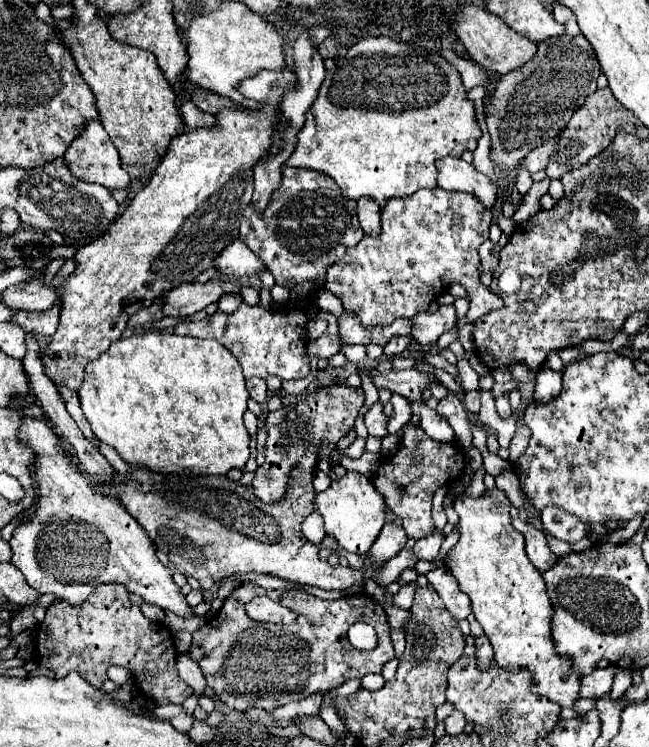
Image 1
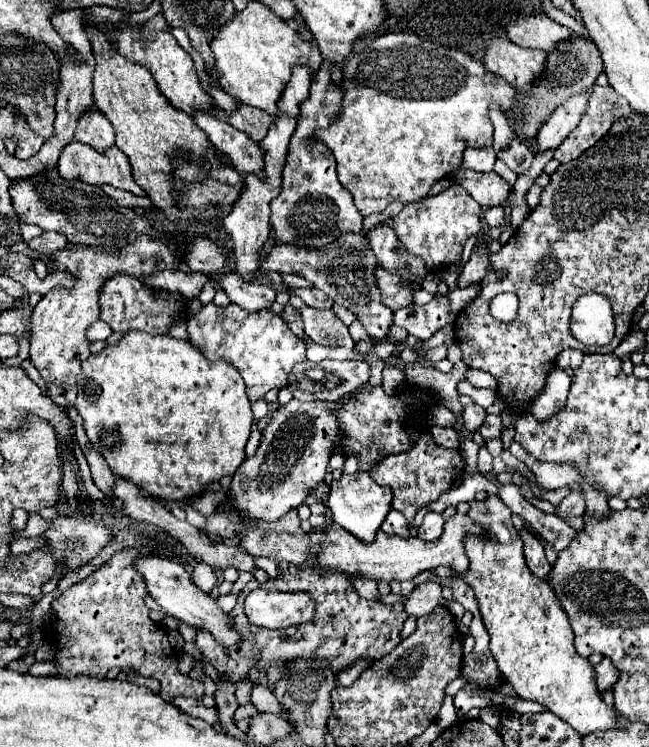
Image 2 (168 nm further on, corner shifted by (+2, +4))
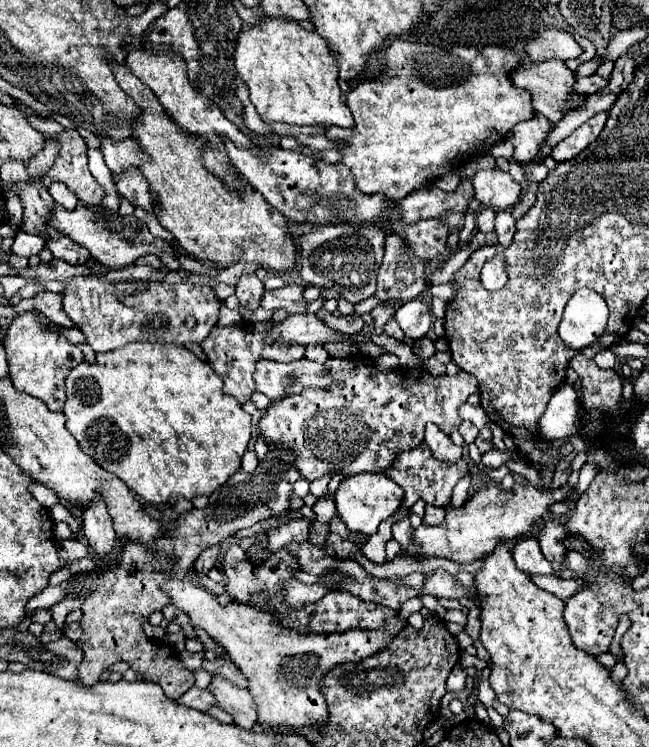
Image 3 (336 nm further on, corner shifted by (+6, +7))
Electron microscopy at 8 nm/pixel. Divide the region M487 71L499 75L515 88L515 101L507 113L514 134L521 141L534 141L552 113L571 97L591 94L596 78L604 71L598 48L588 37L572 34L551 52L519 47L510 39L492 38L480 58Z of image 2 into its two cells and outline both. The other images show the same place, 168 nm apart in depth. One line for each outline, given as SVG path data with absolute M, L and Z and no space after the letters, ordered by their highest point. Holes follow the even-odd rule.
M572 34L570 38L557 43L553 51L547 52L544 70L530 88L515 88L515 101L507 114L516 137L527 143L534 141L540 128L564 102L577 95L591 94L596 78L603 71L602 57L590 38Z
M492 38L485 47L482 65L487 71L499 75L514 88L530 88L544 70L547 52L519 47L510 39Z

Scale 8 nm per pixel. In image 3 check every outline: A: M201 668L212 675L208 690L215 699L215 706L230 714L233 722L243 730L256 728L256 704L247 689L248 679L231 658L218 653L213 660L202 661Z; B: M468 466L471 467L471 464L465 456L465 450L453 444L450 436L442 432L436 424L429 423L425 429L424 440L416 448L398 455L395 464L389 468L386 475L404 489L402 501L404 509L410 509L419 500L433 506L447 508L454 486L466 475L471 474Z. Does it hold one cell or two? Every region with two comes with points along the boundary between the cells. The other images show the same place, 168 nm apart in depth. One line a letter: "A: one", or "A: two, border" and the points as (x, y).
A: two, border (212, 675), (219, 673), (235, 685), (246, 689)
B: two, border (423, 440), (428, 450), (442, 462), (455, 462), (464, 456)

